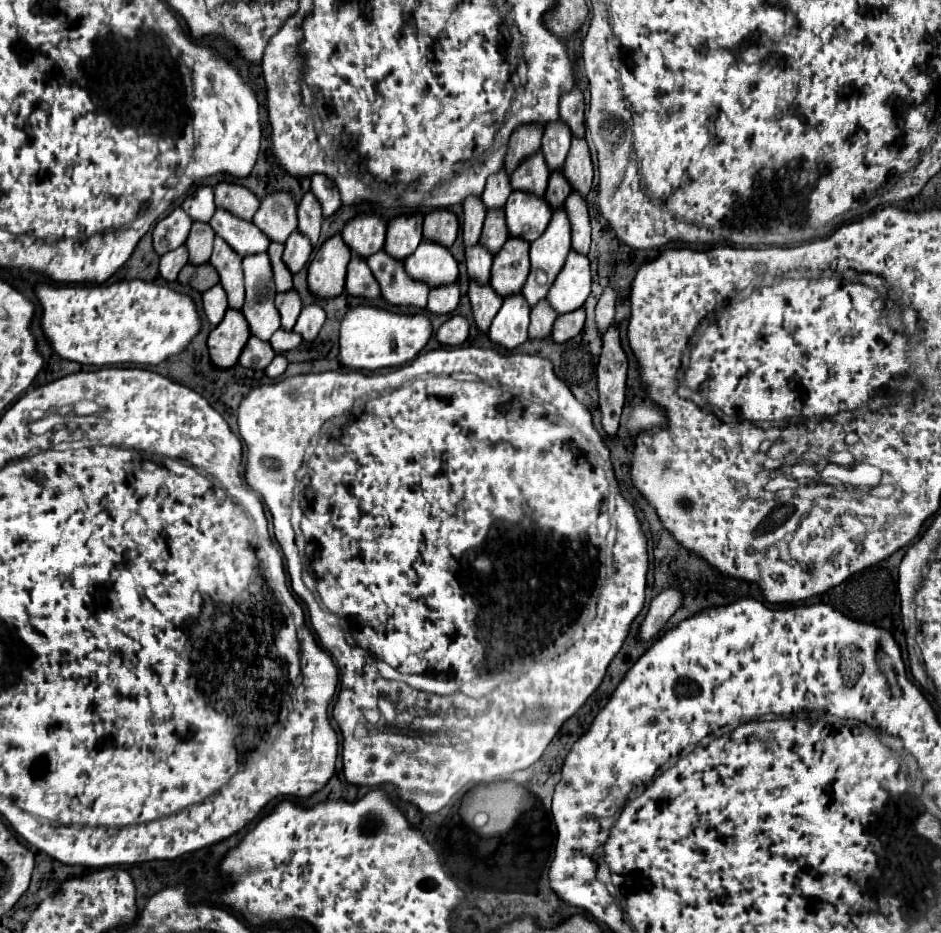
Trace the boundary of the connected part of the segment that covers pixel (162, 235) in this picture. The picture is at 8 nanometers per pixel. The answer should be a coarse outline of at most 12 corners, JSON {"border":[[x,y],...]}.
{"border":[[181,207],[153,229],[161,257],[181,247],[193,221]]}

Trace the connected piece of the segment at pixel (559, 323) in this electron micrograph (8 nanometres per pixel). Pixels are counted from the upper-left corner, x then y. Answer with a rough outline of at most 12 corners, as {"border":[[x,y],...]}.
{"border":[[577,309],[557,317],[553,343],[567,343],[579,335],[585,311]]}

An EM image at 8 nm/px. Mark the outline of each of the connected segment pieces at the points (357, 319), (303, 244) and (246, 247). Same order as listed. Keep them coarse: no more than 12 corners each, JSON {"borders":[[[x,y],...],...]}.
{"borders":[[[355,307],[341,321],[339,361],[377,371],[417,357],[427,315]],[[295,231],[283,251],[283,263],[295,275],[309,257],[311,243]],[[217,209],[209,225],[239,257],[265,253],[253,223]]]}

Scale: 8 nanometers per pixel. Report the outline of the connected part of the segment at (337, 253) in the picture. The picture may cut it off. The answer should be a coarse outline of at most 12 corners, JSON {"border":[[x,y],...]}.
{"border":[[341,235],[309,263],[309,291],[333,299],[345,291],[351,251]]}

